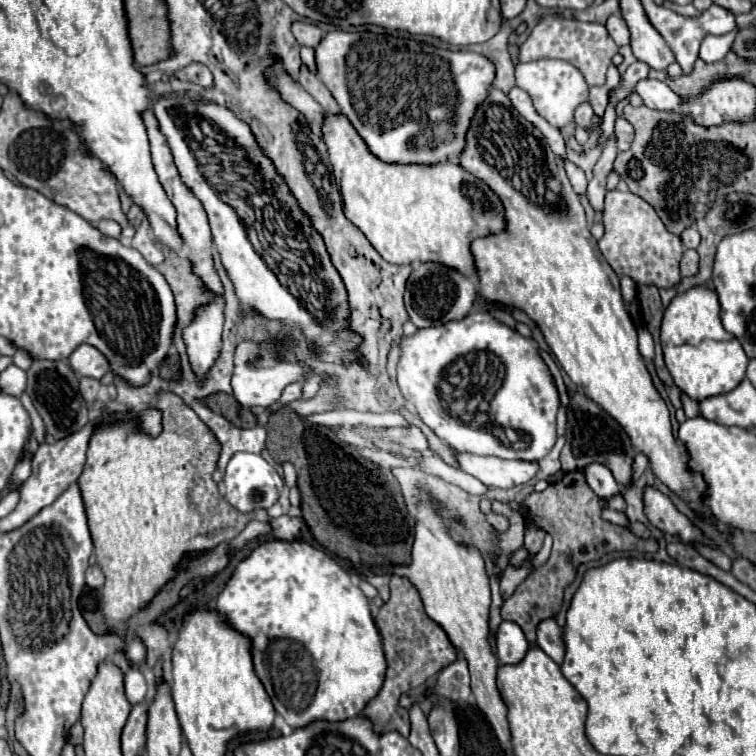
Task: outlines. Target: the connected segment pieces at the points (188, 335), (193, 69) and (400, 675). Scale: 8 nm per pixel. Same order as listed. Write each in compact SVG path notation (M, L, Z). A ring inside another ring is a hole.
M223 299L195 311L195 321L183 331L189 361L197 375L203 375L221 351Z
M189 63L185 69L181 69L179 73L177 73L177 77L179 79L183 79L183 81L191 81L191 83L197 83L197 85L201 85L201 87L211 87L213 85L213 75L211 75L211 71L203 65L203 63Z
M391 577L391 599L379 609L377 629L383 639L383 649L387 657L387 677L375 699L367 703L361 717L367 717L373 723L377 735L397 731L403 737L409 737L409 711L399 705L399 697L417 685L423 685L429 677L437 675L439 669L447 667L457 659L455 647L449 643L443 629L433 623L423 609L417 589L405 577Z

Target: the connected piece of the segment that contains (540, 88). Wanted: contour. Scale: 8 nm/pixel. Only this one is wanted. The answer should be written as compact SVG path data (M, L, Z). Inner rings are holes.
M537 59L537 61L529 61L529 63L519 63L515 67L515 77L517 77L517 87L521 87L523 91L527 91L531 95L537 113L557 129L571 123L575 107L579 103L587 101L587 83L585 83L583 75L567 61Z

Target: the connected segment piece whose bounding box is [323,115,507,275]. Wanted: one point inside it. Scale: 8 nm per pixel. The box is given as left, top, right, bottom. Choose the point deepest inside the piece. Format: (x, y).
(422, 213)

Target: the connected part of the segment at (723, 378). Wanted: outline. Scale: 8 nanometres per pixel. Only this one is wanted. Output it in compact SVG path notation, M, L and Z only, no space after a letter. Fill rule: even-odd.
M697 285L687 293L677 295L663 315L661 345L665 365L675 385L695 401L729 393L745 379L745 371L749 365L741 343L723 329L719 311L721 305L715 291Z

